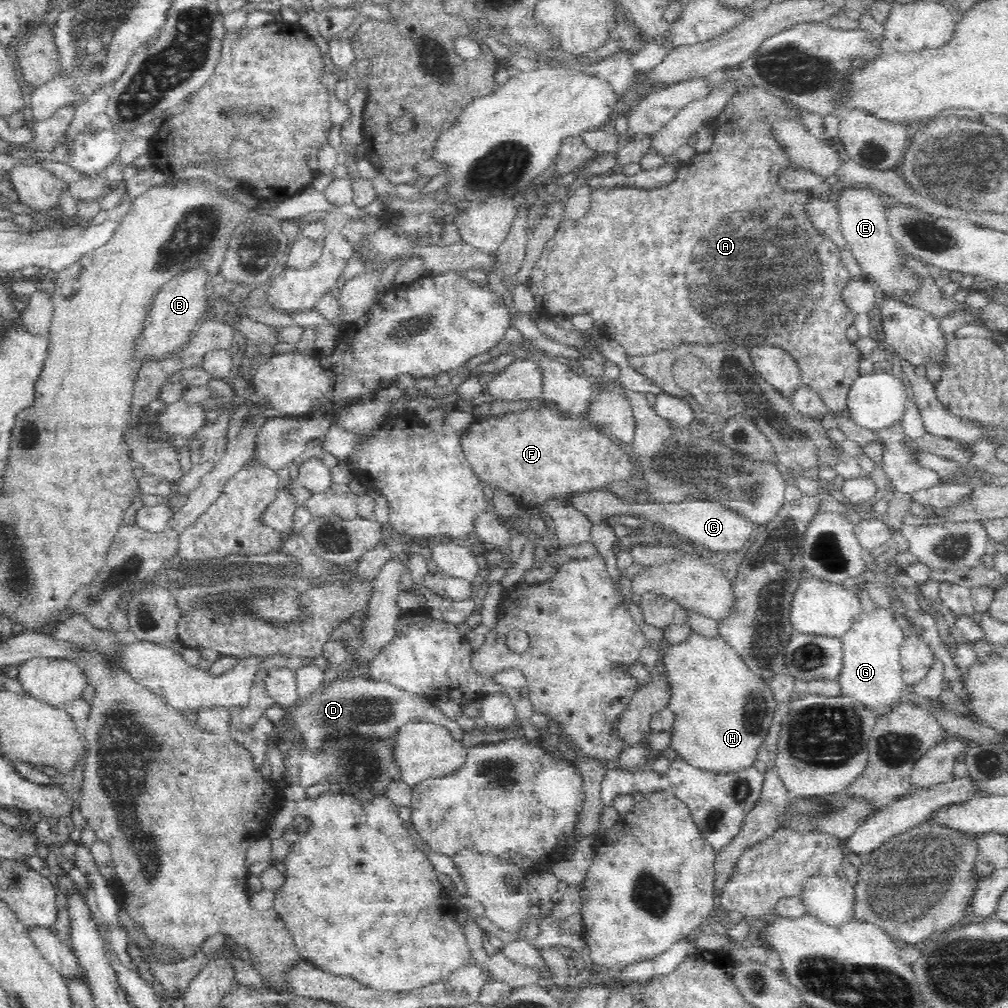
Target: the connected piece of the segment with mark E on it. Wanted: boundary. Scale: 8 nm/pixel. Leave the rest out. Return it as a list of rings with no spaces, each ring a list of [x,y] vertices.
[[[847,185],[836,202],[842,236],[866,279],[879,286],[886,297],[905,302],[906,292],[918,288],[917,280],[901,264],[901,255],[890,236],[879,193],[870,186]]]

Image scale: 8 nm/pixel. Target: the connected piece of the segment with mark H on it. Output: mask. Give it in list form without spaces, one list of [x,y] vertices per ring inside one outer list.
[[[692,631],[684,642],[664,643],[660,659],[670,691],[667,707],[674,713],[671,748],[691,765],[711,772],[736,772],[754,764],[758,745],[764,740],[777,707],[770,682],[752,671],[722,636],[706,638]]]

